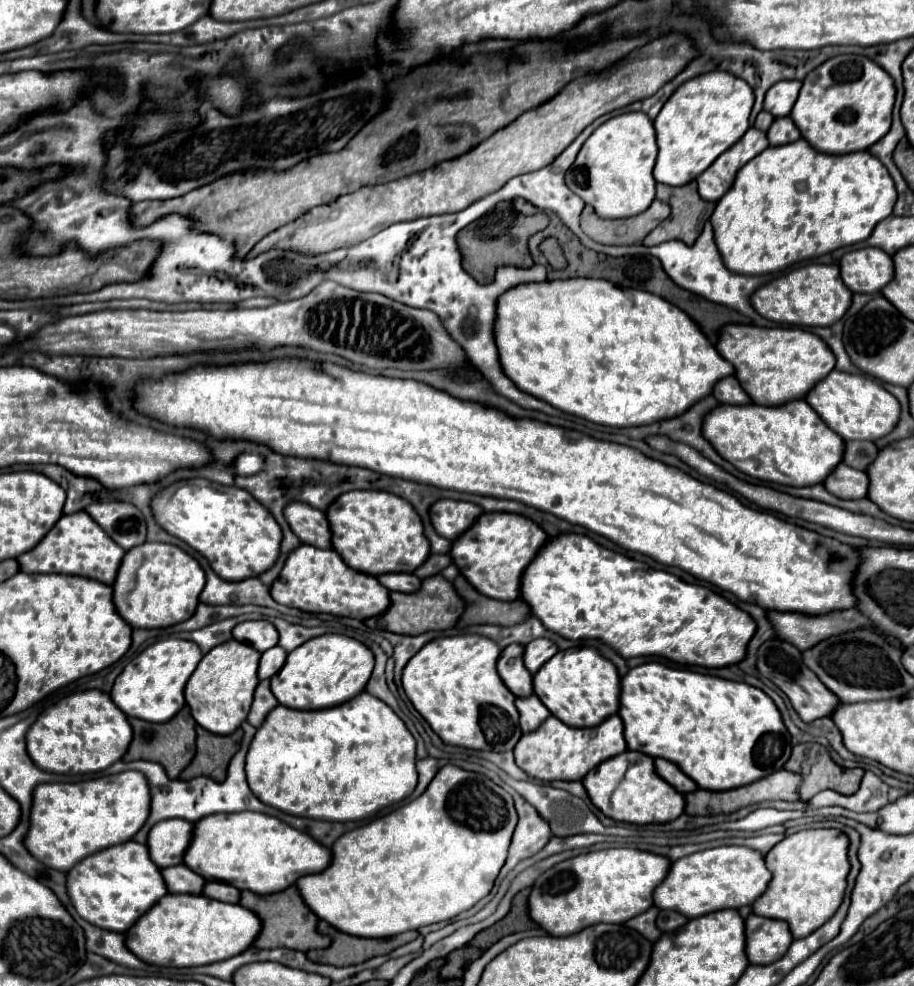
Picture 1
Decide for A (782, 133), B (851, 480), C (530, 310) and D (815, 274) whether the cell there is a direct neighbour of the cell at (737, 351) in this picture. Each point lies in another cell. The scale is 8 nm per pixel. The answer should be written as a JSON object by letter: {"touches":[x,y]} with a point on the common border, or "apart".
{"A":"apart","B":"apart","C":{"touches":[725,359]},"D":{"touches":[792,325]}}

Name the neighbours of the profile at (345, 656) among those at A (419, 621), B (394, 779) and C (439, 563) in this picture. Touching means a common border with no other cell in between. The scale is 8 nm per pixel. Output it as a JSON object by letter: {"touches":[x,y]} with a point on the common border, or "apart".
{"A":"apart","B":{"touches":[320,708]},"C":"apart"}

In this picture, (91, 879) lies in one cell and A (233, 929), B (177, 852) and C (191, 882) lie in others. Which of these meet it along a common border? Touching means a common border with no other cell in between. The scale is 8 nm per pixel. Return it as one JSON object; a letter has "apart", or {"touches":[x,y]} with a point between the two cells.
{"A":{"touches":[147,911]},"B":{"touches":[151,858]},"C":{"touches":[164,881]}}

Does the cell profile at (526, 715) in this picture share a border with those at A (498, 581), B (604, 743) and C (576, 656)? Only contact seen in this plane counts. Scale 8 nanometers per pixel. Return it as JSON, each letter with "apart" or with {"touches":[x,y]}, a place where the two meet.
{"A":"apart","B":{"touches":[537,727]},"C":{"touches":[542,702]}}

